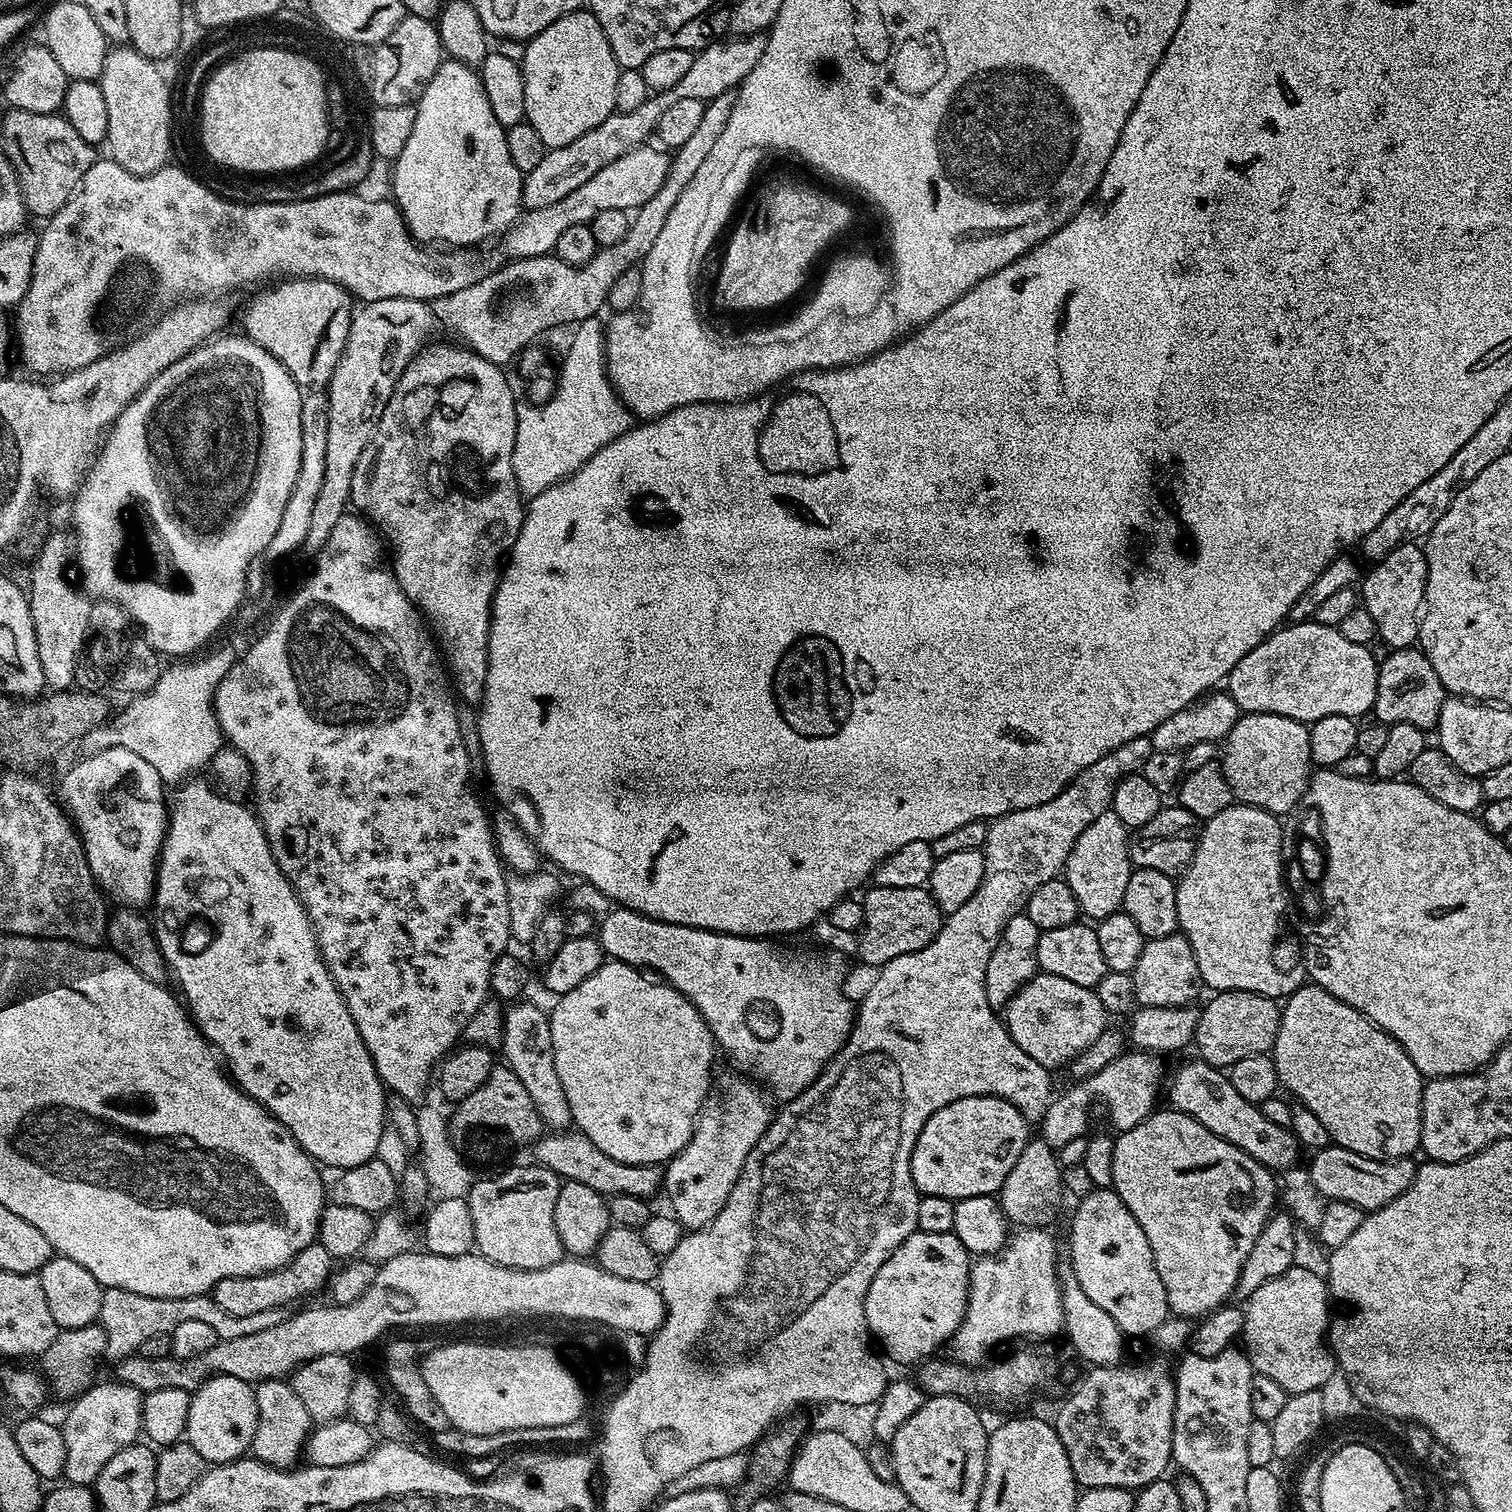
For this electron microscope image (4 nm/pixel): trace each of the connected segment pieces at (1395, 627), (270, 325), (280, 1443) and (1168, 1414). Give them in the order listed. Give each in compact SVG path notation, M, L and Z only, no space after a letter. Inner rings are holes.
M1419 543L1403 544L1369 568L1372 569L1369 572L1367 569L1358 592L1362 597L1362 607L1368 611L1370 618L1374 618L1377 637L1381 641L1384 639L1392 650L1413 647L1420 634L1424 587L1428 581L1428 563L1423 547Z
M288 278L260 292L244 308L243 335L262 346L294 378L301 389L327 385L342 358L354 311L347 288L323 278Z
M287 1379L261 1380L254 1388L258 1406L258 1426L254 1430L251 1455L272 1468L291 1469L301 1459L306 1445L314 1431L310 1410L302 1406L302 1398L294 1394Z
M1106 1364L1103 1366L1092 1366L1087 1369L1088 1373L1080 1380L1080 1385L1065 1398L1056 1412L1054 1427L1062 1446L1066 1450L1066 1458L1070 1458L1070 1466L1076 1475L1076 1483L1081 1489L1085 1488L1126 1488L1139 1490L1155 1480L1161 1479L1164 1472L1173 1463L1172 1439L1174 1438L1174 1406L1176 1405L1176 1382L1170 1368L1164 1364Z

